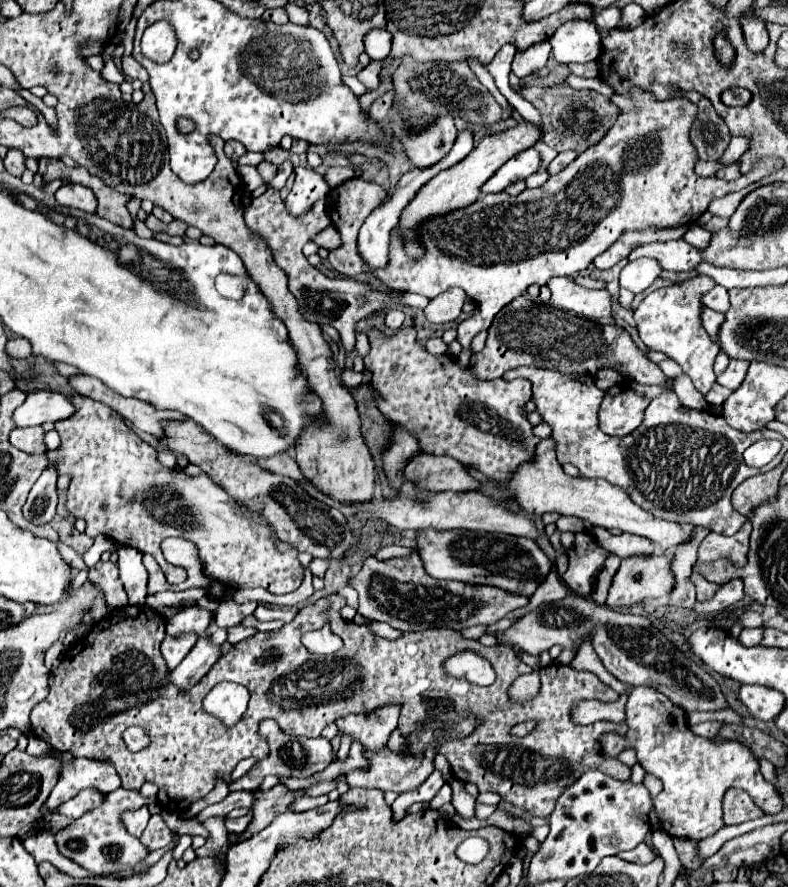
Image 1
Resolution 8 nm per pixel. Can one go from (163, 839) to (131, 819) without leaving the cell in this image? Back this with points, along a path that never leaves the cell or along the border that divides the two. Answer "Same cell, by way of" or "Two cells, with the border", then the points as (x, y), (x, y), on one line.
Two cells, with the border (140, 838), (141, 835), (145, 832), (145, 829), (147, 828), (149, 819), (152, 817), (152, 813)

